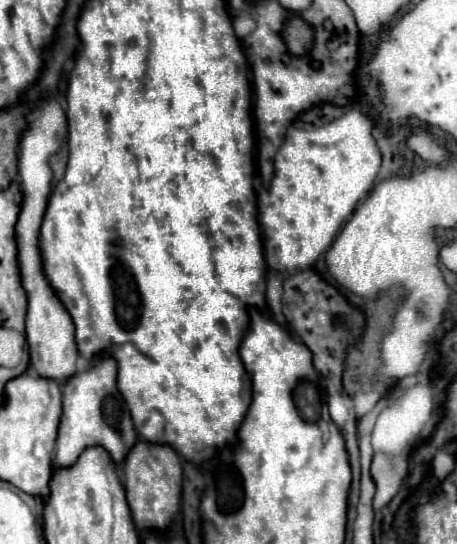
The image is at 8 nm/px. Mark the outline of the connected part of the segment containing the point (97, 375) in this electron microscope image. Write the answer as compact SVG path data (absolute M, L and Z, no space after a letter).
M99 358L91 362L87 372L77 374L63 384L63 416L53 464L55 468L69 468L79 460L85 448L101 446L109 452L111 462L121 466L121 456L125 456L133 444L137 444L137 432L129 408L117 390L117 362L113 358Z

